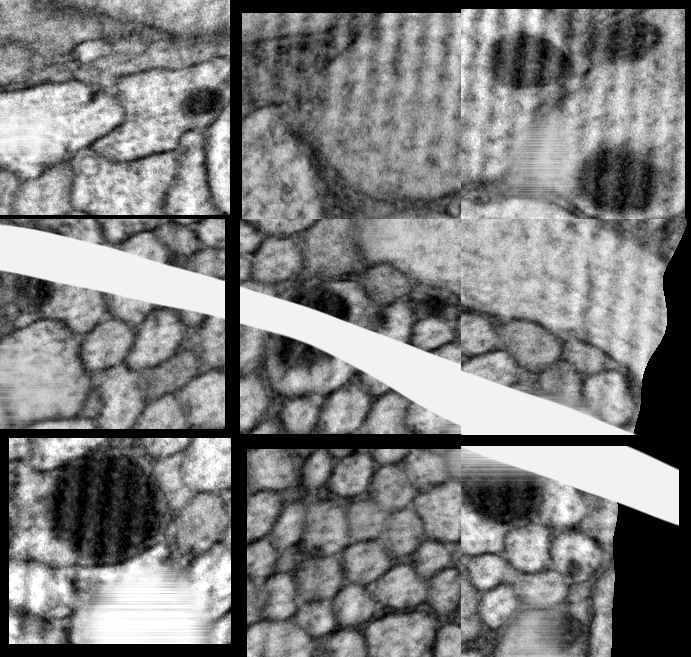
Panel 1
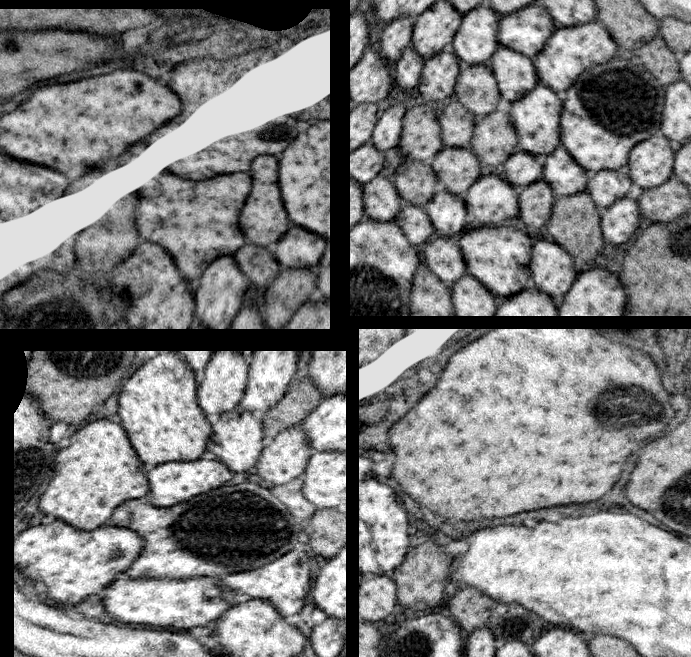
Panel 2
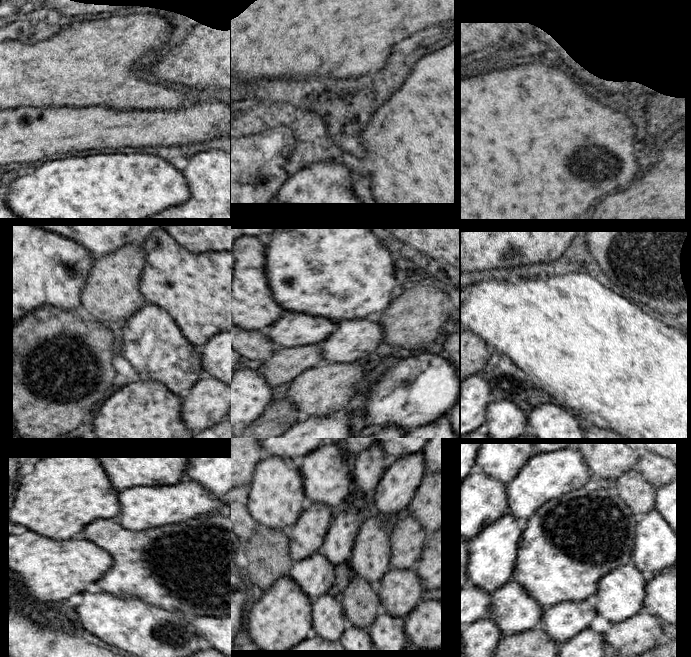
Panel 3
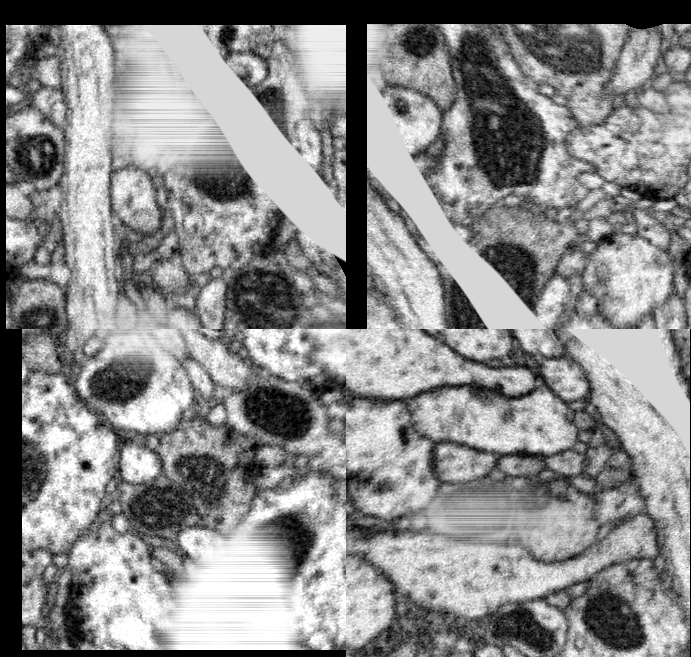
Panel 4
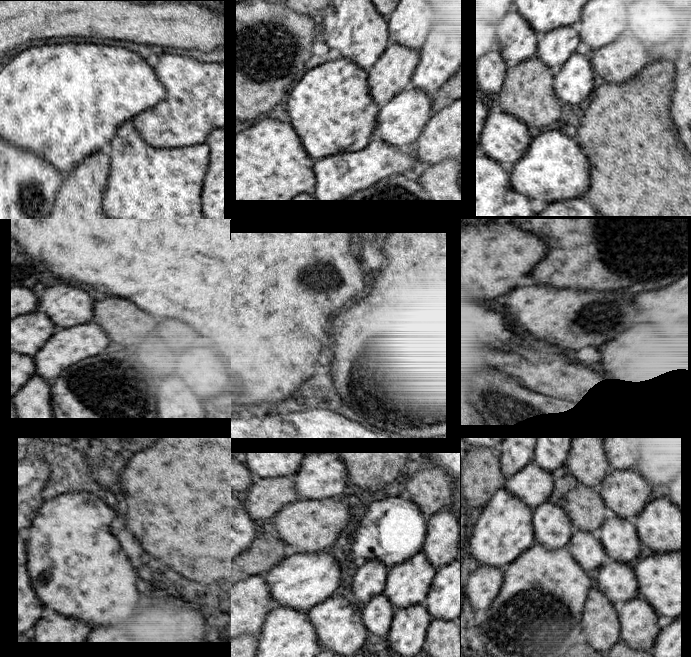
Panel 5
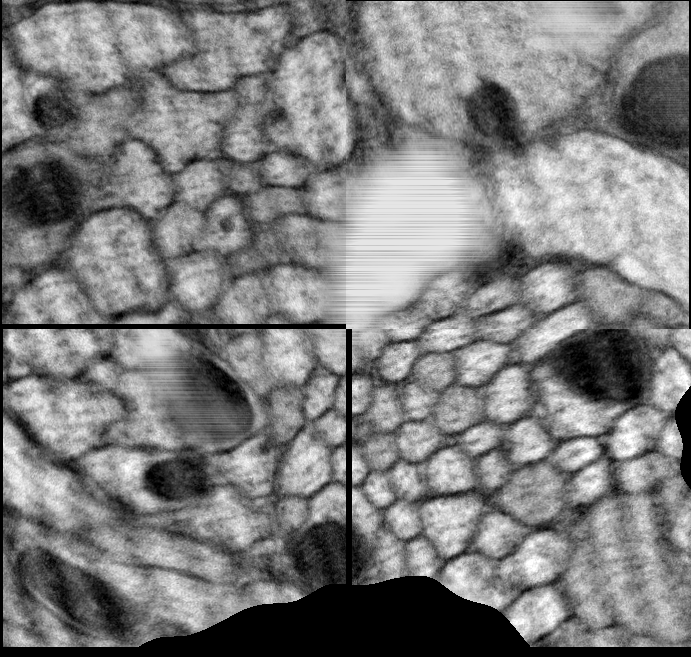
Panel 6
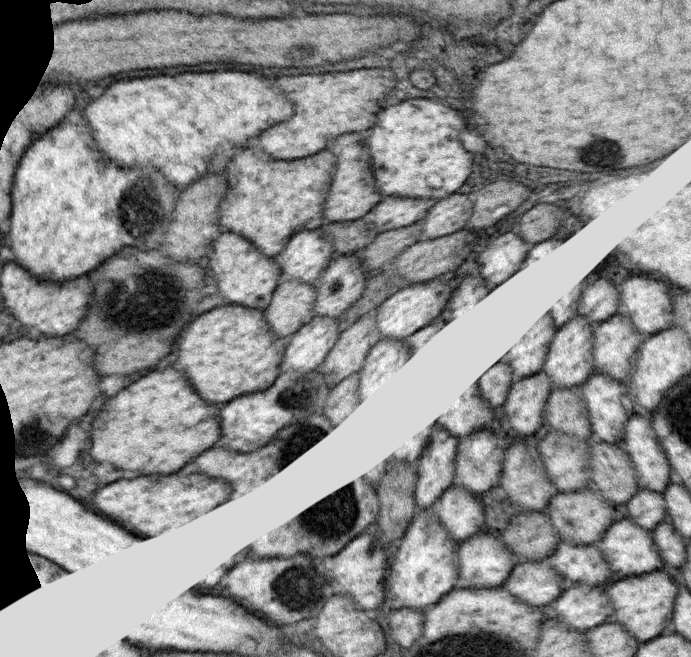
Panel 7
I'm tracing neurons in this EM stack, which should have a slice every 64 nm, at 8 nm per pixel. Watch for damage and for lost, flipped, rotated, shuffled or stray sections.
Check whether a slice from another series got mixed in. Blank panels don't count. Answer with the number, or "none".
4

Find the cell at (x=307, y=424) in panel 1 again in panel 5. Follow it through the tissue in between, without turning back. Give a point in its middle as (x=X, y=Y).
(x=369, y=581)

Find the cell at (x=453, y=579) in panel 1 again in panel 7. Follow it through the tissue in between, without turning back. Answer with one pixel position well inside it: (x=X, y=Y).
(x=672, y=545)

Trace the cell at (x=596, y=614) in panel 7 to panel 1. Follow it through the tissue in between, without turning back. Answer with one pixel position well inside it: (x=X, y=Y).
(x=345, y=650)

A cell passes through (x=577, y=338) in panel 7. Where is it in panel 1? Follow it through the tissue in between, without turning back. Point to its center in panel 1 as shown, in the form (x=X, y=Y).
(x=385, y=420)

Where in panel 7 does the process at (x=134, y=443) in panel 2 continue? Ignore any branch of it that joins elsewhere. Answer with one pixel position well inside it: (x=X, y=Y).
(x=232, y=353)

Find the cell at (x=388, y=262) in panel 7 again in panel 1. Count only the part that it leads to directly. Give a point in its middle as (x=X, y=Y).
(x=210, y=264)

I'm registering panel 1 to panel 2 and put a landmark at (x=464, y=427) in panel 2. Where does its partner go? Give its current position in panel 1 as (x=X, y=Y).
(x=391, y=79)

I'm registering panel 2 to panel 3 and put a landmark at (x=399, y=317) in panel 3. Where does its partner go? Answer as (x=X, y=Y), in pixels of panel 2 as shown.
(x=413, y=574)

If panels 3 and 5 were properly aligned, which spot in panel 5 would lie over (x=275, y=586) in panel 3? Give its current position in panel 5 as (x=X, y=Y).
(x=486, y=505)

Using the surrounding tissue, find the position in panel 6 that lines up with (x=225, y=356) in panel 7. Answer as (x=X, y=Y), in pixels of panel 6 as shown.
(x=118, y=262)

